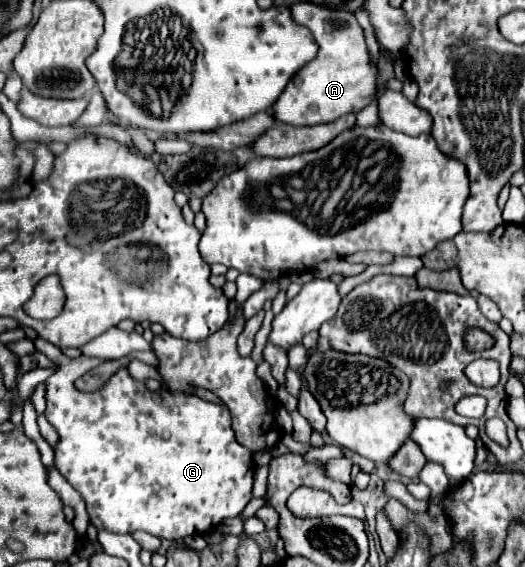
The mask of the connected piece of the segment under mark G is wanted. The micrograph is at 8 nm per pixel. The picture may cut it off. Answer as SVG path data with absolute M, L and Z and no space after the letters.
M37 338L34 341L35 348L43 354L49 356L51 362L55 364L61 364L61 368L47 380L47 410L45 410L45 416L47 420L55 426L55 430L59 432L59 442L53 446L53 452L55 452L55 468L67 478L67 482L85 498L87 502L87 512L89 512L89 518L91 522L101 530L101 528L107 528L111 532L137 532L137 530L145 530L157 538L167 538L169 542L181 542L185 536L193 536L195 532L197 534L207 534L211 532L213 528L217 528L223 520L227 518L235 518L243 512L243 508L247 506L247 502L251 500L251 490L253 490L253 474L255 474L255 464L253 464L253 454L243 448L241 444L237 444L235 440L235 432L231 428L231 416L227 412L225 406L221 404L211 404L207 400L201 400L201 398L195 398L195 396L183 396L183 394L171 394L167 390L161 390L161 392L149 392L145 388L145 384L141 382L135 382L127 370L123 368L123 372L117 372L115 376L111 376L111 384L107 384L107 388L91 393L79 392L74 386L74 381L83 376L83 372L95 368L95 364L99 364L101 358L87 358L87 356L79 356L75 360L69 360L67 356L61 354L61 350L51 344L51 342L45 342L42 338Z

